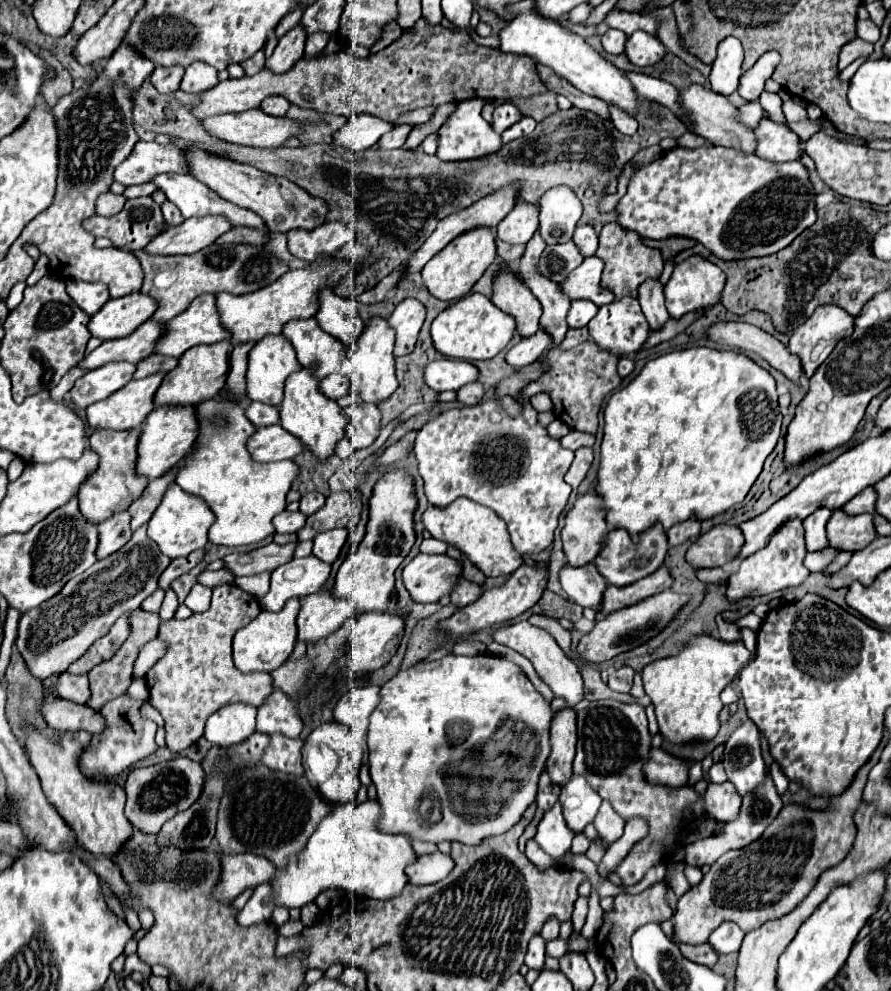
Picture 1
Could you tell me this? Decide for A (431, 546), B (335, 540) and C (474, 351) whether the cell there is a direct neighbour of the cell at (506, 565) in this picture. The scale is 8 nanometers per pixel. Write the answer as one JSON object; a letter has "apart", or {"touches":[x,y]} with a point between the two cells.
{"A":{"touches":[440,539]},"B":"apart","C":"apart"}

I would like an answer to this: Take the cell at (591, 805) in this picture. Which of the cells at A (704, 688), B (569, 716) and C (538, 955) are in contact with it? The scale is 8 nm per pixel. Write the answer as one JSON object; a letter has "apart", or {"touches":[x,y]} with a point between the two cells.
{"A":"apart","B":{"touches":[568,779]},"C":"apart"}

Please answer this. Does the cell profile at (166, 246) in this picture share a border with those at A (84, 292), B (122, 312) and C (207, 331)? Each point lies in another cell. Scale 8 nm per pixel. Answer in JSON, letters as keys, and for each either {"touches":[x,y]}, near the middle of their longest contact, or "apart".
{"A":"apart","B":"apart","C":"apart"}

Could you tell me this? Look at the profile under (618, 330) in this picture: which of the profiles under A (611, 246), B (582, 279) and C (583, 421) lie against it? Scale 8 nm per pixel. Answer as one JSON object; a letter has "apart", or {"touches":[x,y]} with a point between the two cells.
{"A":{"touches":[625,296]},"B":{"touches":[607,303]},"C":{"touches":[603,349]}}

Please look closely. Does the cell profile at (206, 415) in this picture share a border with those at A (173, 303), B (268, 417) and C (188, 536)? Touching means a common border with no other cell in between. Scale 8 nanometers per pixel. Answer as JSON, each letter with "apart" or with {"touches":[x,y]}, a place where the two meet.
{"A":"apart","B":{"touches":[247,416]},"C":{"touches":[205,501]}}

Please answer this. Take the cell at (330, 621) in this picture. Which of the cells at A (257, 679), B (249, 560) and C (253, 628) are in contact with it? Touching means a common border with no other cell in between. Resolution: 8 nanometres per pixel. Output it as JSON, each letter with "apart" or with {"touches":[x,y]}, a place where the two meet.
{"A":"apart","B":"apart","C":{"touches":[296,619]}}

